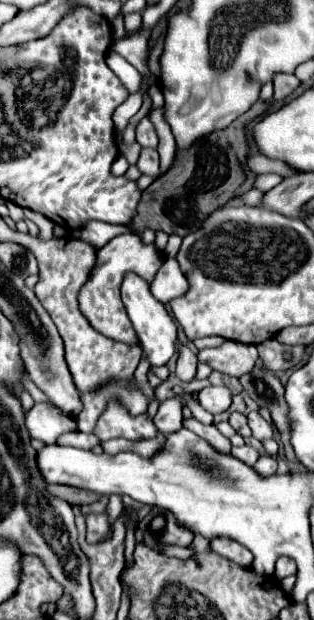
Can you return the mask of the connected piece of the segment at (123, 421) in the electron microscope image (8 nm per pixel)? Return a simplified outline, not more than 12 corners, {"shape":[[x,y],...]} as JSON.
{"shape":[[108,400],[92,434],[100,442],[156,438],[146,412],[132,416]]}

